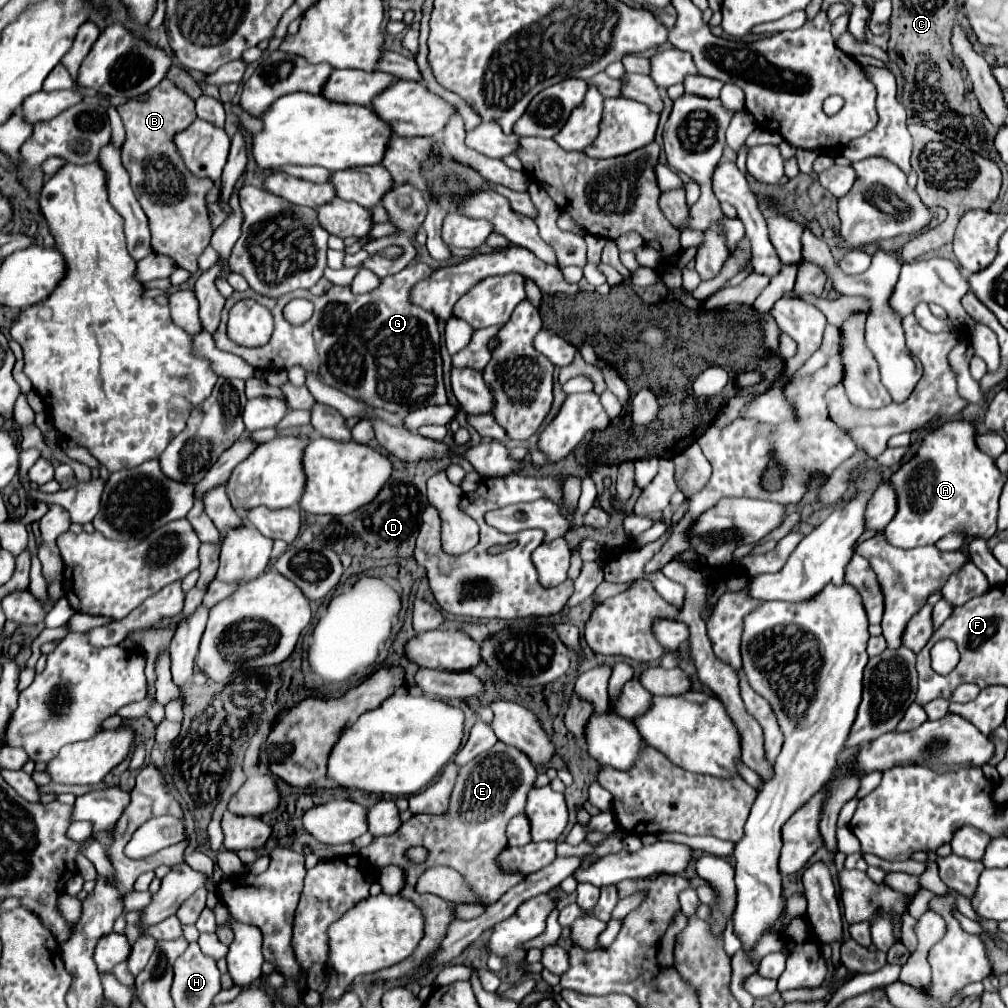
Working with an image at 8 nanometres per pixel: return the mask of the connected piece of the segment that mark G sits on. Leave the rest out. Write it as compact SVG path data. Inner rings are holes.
M414 263L402 269L398 275L382 279L382 285L370 293L354 295L350 287L334 285L326 295L314 297L308 291L294 291L282 299L266 299L264 295L254 293L252 289L244 293L234 293L226 299L222 323L214 333L218 349L242 357L248 365L256 369L290 369L300 363L304 369L316 369L320 379L344 391L348 397L362 401L376 409L398 409L398 405L444 405L446 391L442 383L442 359L440 359L440 333L438 319L432 311L412 303L412 289L432 275L432 267L426 263ZM304 297L314 303L314 315L302 323L292 325L286 321L282 309L292 299ZM242 299L254 299L260 305L268 307L274 317L274 335L272 341L264 347L242 347L234 343L226 333L226 315L234 303ZM290 333L310 333L318 351L318 361L314 367L314 355L296 353L296 345L290 359Z

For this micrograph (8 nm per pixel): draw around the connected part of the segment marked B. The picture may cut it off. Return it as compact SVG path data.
M170 79L160 81L146 93L146 99L138 97L136 107L126 107L126 139L122 145L122 163L130 173L130 181L146 217L150 219L152 249L156 253L172 257L178 267L196 273L198 257L210 245L212 223L208 217L206 195L214 183L206 177L196 177L186 165L174 145L174 135L184 131L196 119L194 99L178 89Z

